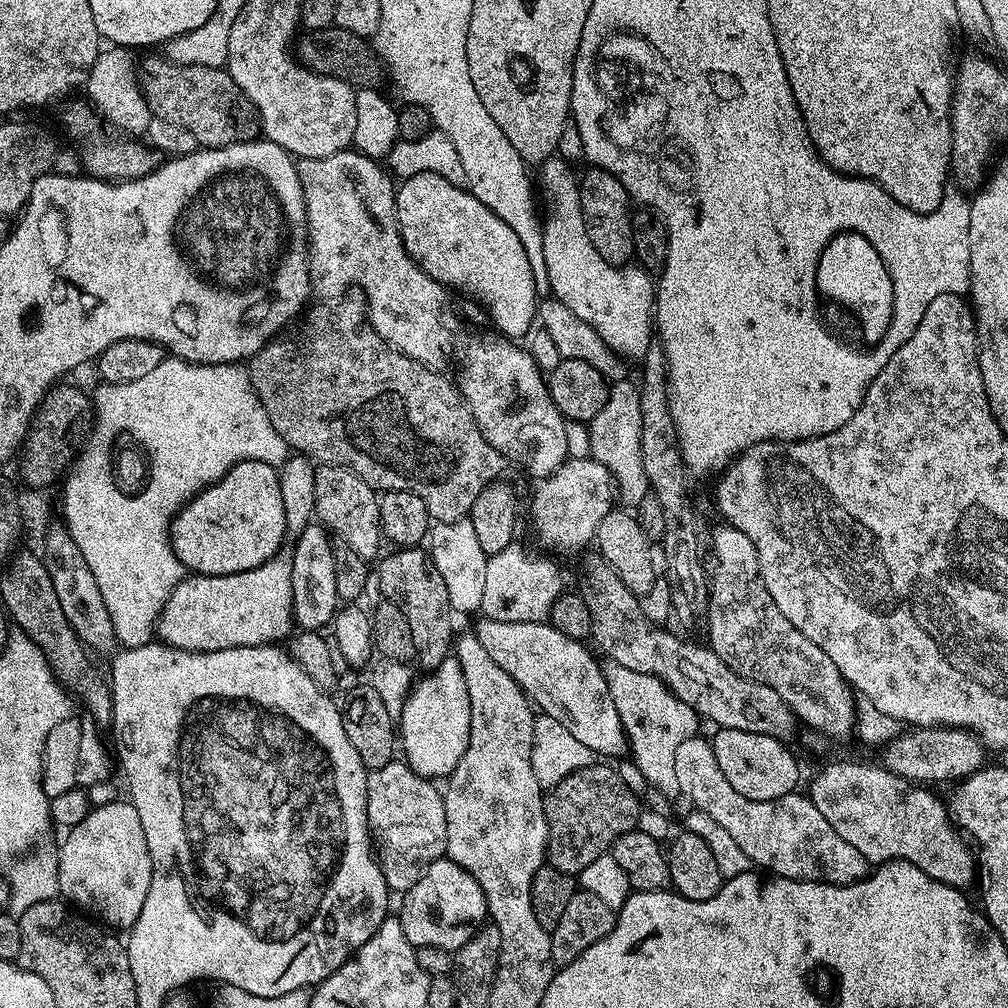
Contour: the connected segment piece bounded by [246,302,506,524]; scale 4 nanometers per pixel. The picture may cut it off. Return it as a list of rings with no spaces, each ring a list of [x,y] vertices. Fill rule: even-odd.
[[[344,302],[316,303],[318,304],[313,303],[295,321],[294,326],[273,336],[262,350],[258,350],[252,355],[251,360],[246,364],[248,377],[252,379],[254,390],[262,402],[270,422],[274,422],[274,430],[278,430],[278,434],[282,434],[282,438],[288,443],[288,447],[293,453],[306,456],[309,460],[319,462],[321,465],[345,466],[360,476],[362,481],[368,483],[377,493],[406,490],[410,494],[418,494],[418,498],[422,498],[422,502],[426,502],[429,517],[437,524],[454,523],[455,520],[465,519],[471,513],[478,494],[482,494],[482,490],[486,490],[489,484],[495,484],[503,477],[500,475],[504,472],[506,461],[498,450],[494,450],[494,446],[490,446],[490,442],[486,442],[486,438],[482,438],[482,430],[478,430],[478,422],[474,422],[474,414],[470,414],[466,402],[461,398],[459,387],[453,381],[451,384],[446,377],[440,376],[444,374],[433,372],[433,369],[424,367],[417,360],[403,356],[401,352],[388,347],[388,344],[381,340],[380,335],[368,323],[365,309],[359,303],[357,303],[358,305],[340,304]]]

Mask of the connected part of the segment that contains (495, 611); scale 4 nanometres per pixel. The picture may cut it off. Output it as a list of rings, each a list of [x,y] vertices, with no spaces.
[[[514,542],[506,550],[498,550],[498,554],[488,557],[479,611],[498,622],[547,621],[561,591],[559,570],[548,560],[532,558],[520,542]]]

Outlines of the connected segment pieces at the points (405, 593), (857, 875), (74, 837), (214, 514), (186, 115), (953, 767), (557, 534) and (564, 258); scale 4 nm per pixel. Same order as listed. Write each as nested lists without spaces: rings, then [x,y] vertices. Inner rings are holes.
[[[420,546],[392,550],[380,564],[380,592],[379,595],[394,602],[398,610],[406,614],[406,622],[410,622],[410,634],[414,637],[416,651],[415,663],[420,663],[424,670],[442,666],[442,662],[454,648],[454,611],[446,581],[429,553]]]
[[[697,734],[686,738],[686,742],[682,742],[682,746],[678,746],[678,751],[674,754],[674,770],[678,777],[680,796],[688,799],[693,809],[704,811],[710,818],[714,818],[719,826],[733,836],[734,842],[738,842],[738,846],[746,850],[757,869],[791,880],[815,880],[817,884],[853,884],[869,875],[868,860],[862,858],[862,854],[858,854],[858,850],[854,850],[850,842],[842,842],[842,838],[838,838],[838,830],[834,830],[830,822],[822,818],[818,806],[814,806],[814,802],[807,795],[794,791],[777,800],[751,800],[738,794],[738,790],[734,790],[730,782],[726,782],[726,774],[722,774],[718,758],[714,758],[711,743],[705,737],[703,740],[702,736]]]
[[[129,800],[106,802],[98,808],[89,809],[87,816],[78,825],[67,831],[68,835],[58,852],[58,868],[54,870],[56,885],[61,897],[78,904],[85,913],[93,917],[100,916],[104,921],[123,930],[131,929],[141,916],[142,905],[149,893],[152,863],[146,836],[142,829],[142,820],[138,810]]]
[[[247,460],[246,462],[238,462],[221,480],[214,482],[209,488],[203,488],[198,495],[192,497],[192,499],[172,517],[168,529],[168,538],[172,541],[174,554],[183,562],[185,569],[187,569],[189,573],[198,576],[225,576],[226,574],[238,574],[246,570],[254,570],[259,564],[264,564],[271,556],[281,551],[283,544],[280,543],[286,540],[285,526],[286,510],[282,510],[282,490],[280,489],[279,471],[272,468],[266,462]]]
[[[148,56],[138,64],[138,83],[148,110],[153,116],[164,118],[167,122],[177,123],[191,134],[200,146],[221,148],[227,144],[242,144],[251,140],[258,132],[258,117],[252,103],[238,90],[238,86],[223,67],[211,68],[197,64],[173,64],[171,60],[160,56]]]
[[[909,727],[901,731],[887,744],[883,745],[883,767],[894,774],[913,782],[928,782],[924,780],[952,780],[959,782],[965,776],[972,776],[978,769],[985,767],[986,749],[980,743],[975,732],[967,732],[965,728],[934,728]]]
[[[569,458],[564,461],[554,474],[535,485],[536,493],[532,496],[532,528],[536,531],[536,540],[544,548],[552,552],[576,552],[593,543],[596,539],[598,522],[606,518],[606,514],[613,511],[614,483],[610,470],[601,462],[593,458]]]
[[[551,156],[538,168],[538,192],[540,196],[544,195],[542,248],[548,275],[547,287],[562,306],[568,307],[577,318],[594,328],[616,356],[625,361],[643,361],[648,347],[654,343],[656,289],[653,277],[639,266],[612,264],[594,250],[582,218],[578,172],[562,156]]]

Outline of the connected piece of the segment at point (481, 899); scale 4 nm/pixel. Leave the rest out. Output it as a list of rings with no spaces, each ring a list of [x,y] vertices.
[[[450,859],[435,860],[403,897],[398,919],[413,948],[438,946],[455,953],[489,919],[486,898],[478,882]]]

